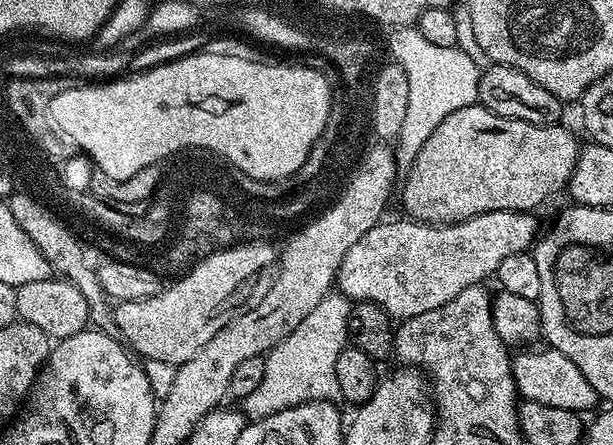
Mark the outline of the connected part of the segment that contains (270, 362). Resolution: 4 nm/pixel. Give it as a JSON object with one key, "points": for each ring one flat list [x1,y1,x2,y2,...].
{"points":[[330,292,307,314,303,323,291,331,291,335,269,350,264,358,265,370,259,387,243,398,243,413,249,421,258,421,308,401,341,401,339,379,335,379,335,359,349,340,347,315,350,304,349,298,342,297,340,292]]}

